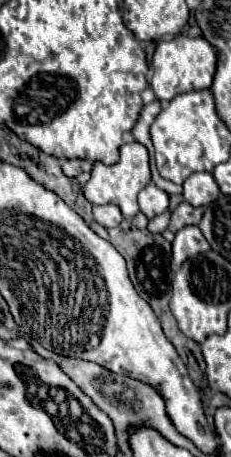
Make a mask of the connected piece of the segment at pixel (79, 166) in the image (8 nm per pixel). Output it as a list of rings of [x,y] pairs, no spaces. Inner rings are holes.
[[[63,159],[61,167],[63,167],[63,173],[67,177],[77,177],[83,171],[91,171],[91,161],[85,161],[85,159]]]

